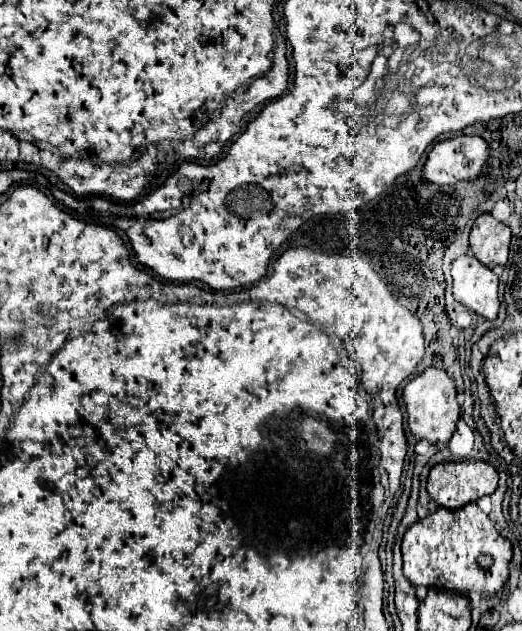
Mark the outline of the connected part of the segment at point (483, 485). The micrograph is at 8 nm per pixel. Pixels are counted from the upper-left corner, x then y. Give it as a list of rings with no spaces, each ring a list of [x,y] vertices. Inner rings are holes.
[[[459,460],[459,462],[441,462],[435,464],[429,472],[427,492],[433,500],[437,500],[445,508],[461,508],[467,502],[475,502],[485,494],[493,494],[497,490],[497,470],[489,462],[471,462],[471,460]]]

